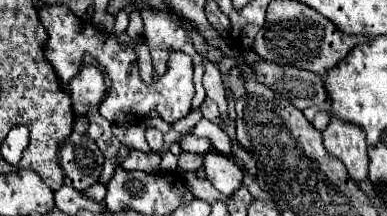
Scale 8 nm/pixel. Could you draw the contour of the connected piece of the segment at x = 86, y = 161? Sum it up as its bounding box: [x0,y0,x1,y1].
[60,133,104,191]

